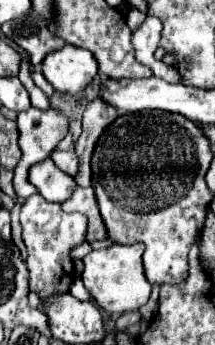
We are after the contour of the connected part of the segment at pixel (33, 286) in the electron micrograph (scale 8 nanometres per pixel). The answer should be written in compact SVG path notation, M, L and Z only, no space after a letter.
M34 194L22 204L20 224L24 232L22 238L28 248L26 266L30 270L30 292L38 294L42 302L58 294L68 294L74 280L74 260L70 252L78 244L86 242L88 218L84 214L66 214L60 204L46 202L40 194Z

